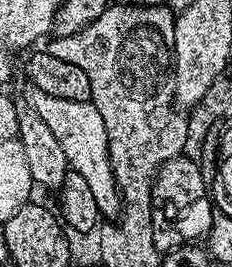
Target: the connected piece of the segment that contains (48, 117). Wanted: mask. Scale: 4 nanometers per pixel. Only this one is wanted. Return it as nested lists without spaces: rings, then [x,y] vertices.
[[[36,89],[30,90],[27,98],[30,105],[43,117],[43,122],[55,133],[63,154],[67,156],[69,170],[79,173],[79,177],[87,180],[91,193],[95,196],[95,205],[99,205],[102,216],[112,217],[121,214],[121,193],[111,169],[109,160],[109,142],[107,129],[103,125],[103,117],[99,117],[99,109],[95,109],[92,101],[63,101],[63,97],[51,97],[51,93],[43,93]]]

